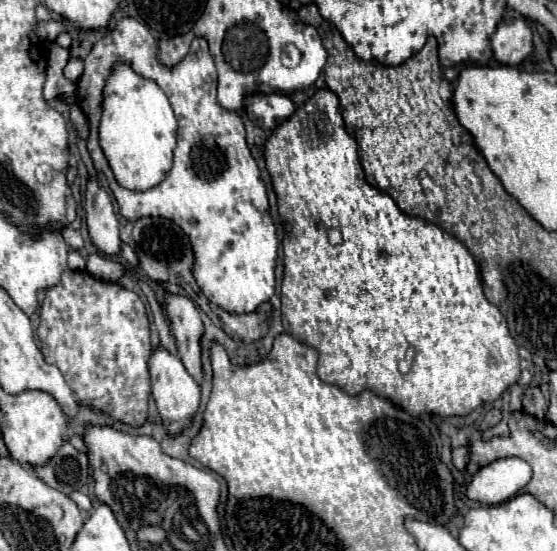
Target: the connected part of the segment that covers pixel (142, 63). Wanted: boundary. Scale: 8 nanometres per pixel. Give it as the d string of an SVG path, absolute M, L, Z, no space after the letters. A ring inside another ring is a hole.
M123 18L93 46L83 62L85 72L77 80L77 104L91 128L87 150L95 168L105 174L121 216L131 222L145 216L175 222L191 242L195 256L193 276L201 292L209 302L221 306L229 314L251 314L259 304L269 302L275 294L279 246L269 212L267 188L261 180L259 166L247 148L245 126L239 114L221 108L217 102L217 72L205 40L193 40L189 54L179 64L165 66L157 60L157 40L149 30L135 18ZM115 60L125 60L137 74L155 80L169 96L179 120L173 168L161 184L145 192L133 192L115 182L97 138L101 92L105 76L109 76Z

